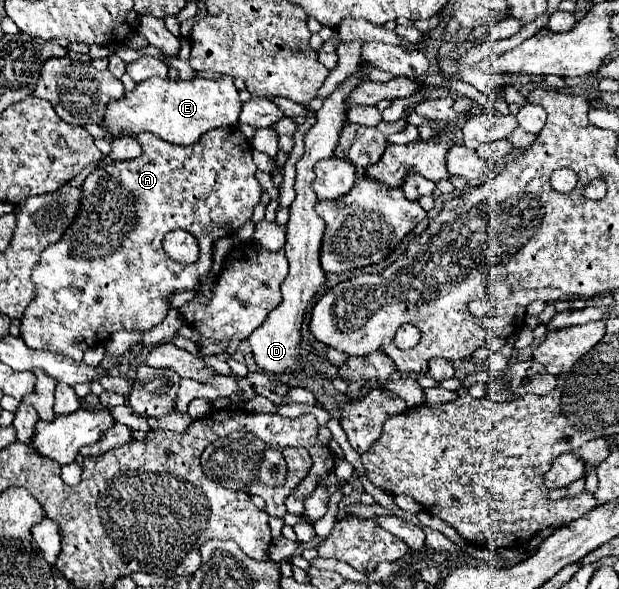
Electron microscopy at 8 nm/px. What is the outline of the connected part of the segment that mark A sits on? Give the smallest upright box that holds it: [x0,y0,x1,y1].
[20,126,262,360]

